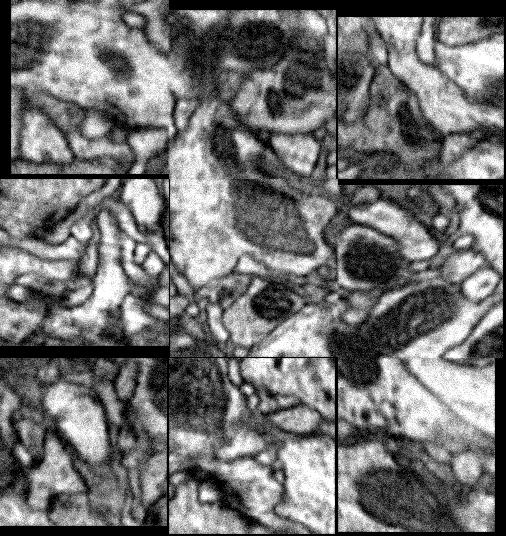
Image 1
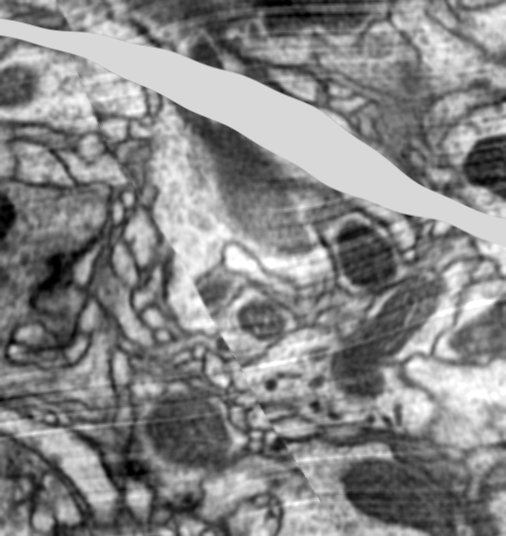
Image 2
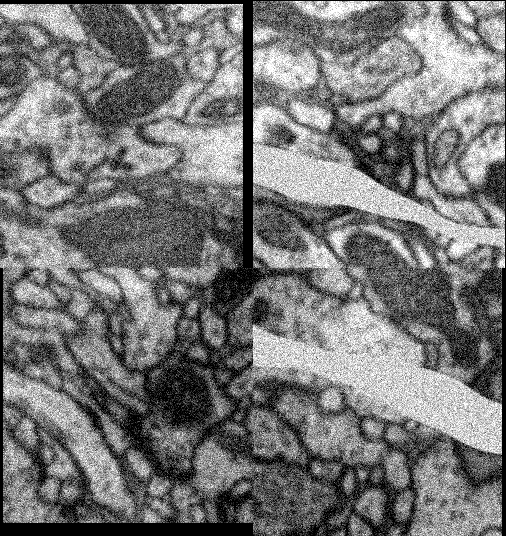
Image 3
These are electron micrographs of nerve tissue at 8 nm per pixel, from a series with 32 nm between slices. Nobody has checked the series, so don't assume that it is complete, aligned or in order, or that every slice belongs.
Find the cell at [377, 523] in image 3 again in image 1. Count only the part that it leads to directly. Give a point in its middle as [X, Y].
[139, 191]

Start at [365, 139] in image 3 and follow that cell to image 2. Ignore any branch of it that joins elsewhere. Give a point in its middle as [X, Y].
[368, 130]

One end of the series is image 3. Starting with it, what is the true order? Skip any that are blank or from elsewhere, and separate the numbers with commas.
3, 2, 1

